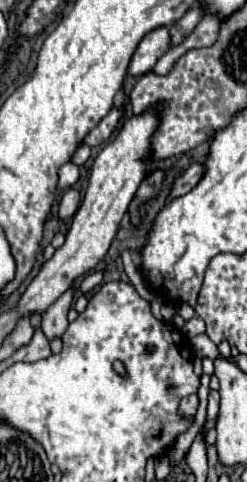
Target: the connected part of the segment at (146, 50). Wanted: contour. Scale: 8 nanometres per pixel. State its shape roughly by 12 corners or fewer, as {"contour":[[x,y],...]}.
{"contour":[[165,26],[149,32],[135,50],[129,74],[141,76],[171,48]]}

